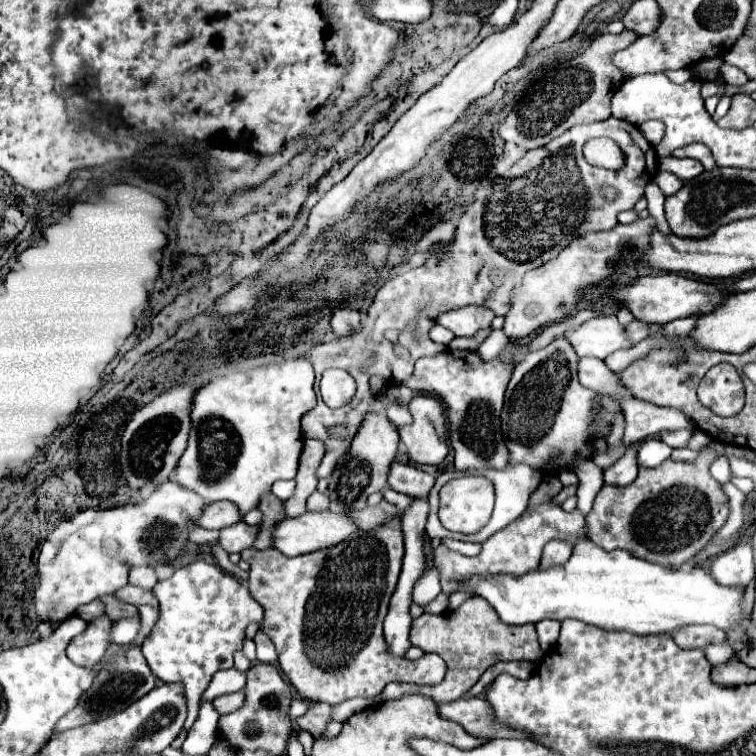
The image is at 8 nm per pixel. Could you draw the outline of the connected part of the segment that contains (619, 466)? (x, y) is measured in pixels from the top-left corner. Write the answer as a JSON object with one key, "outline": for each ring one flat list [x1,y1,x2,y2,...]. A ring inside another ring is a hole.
{"outline":[[629,447,627,453,619,459,619,463,611,465,609,469,603,471,603,477,605,477,605,483,611,483,611,485,629,485,635,477,637,477,637,455,635,455,635,449]]}

